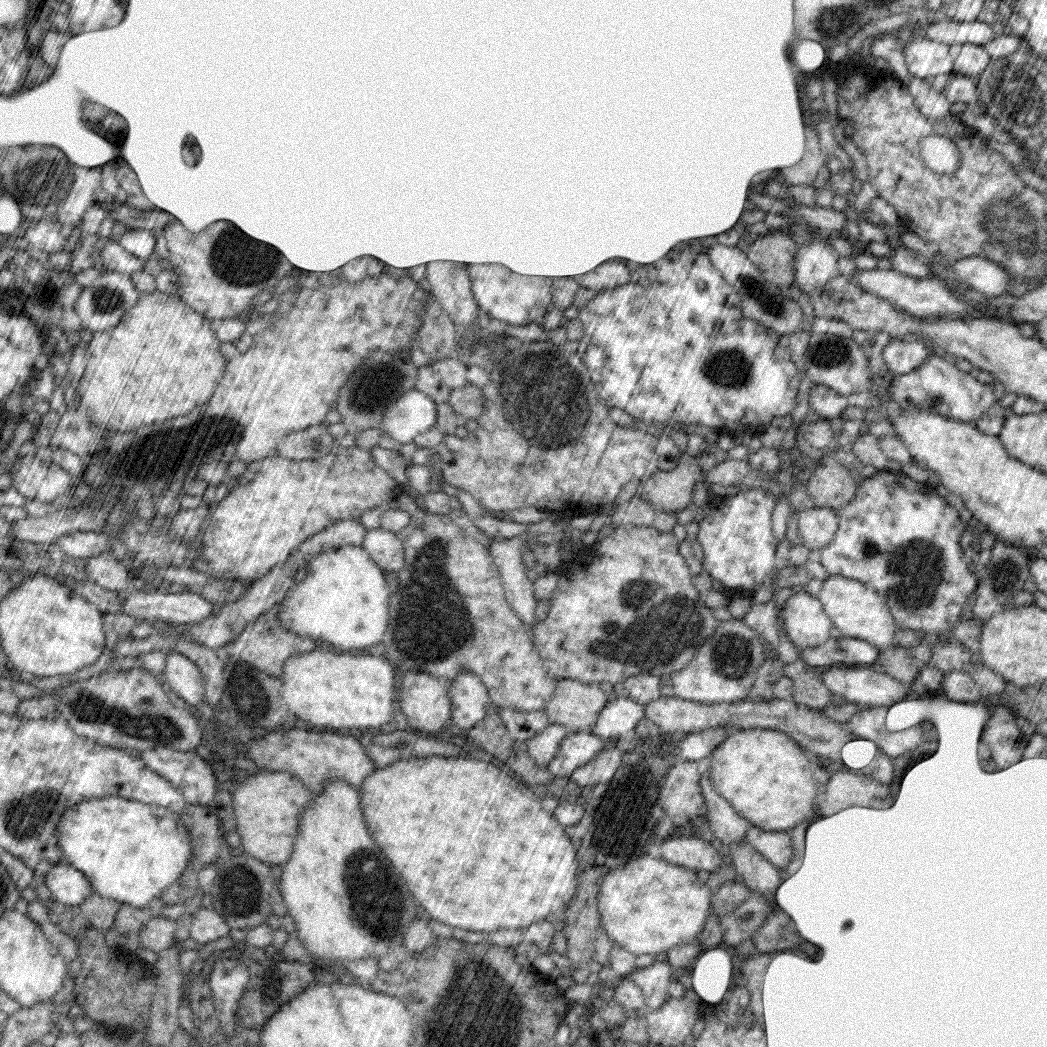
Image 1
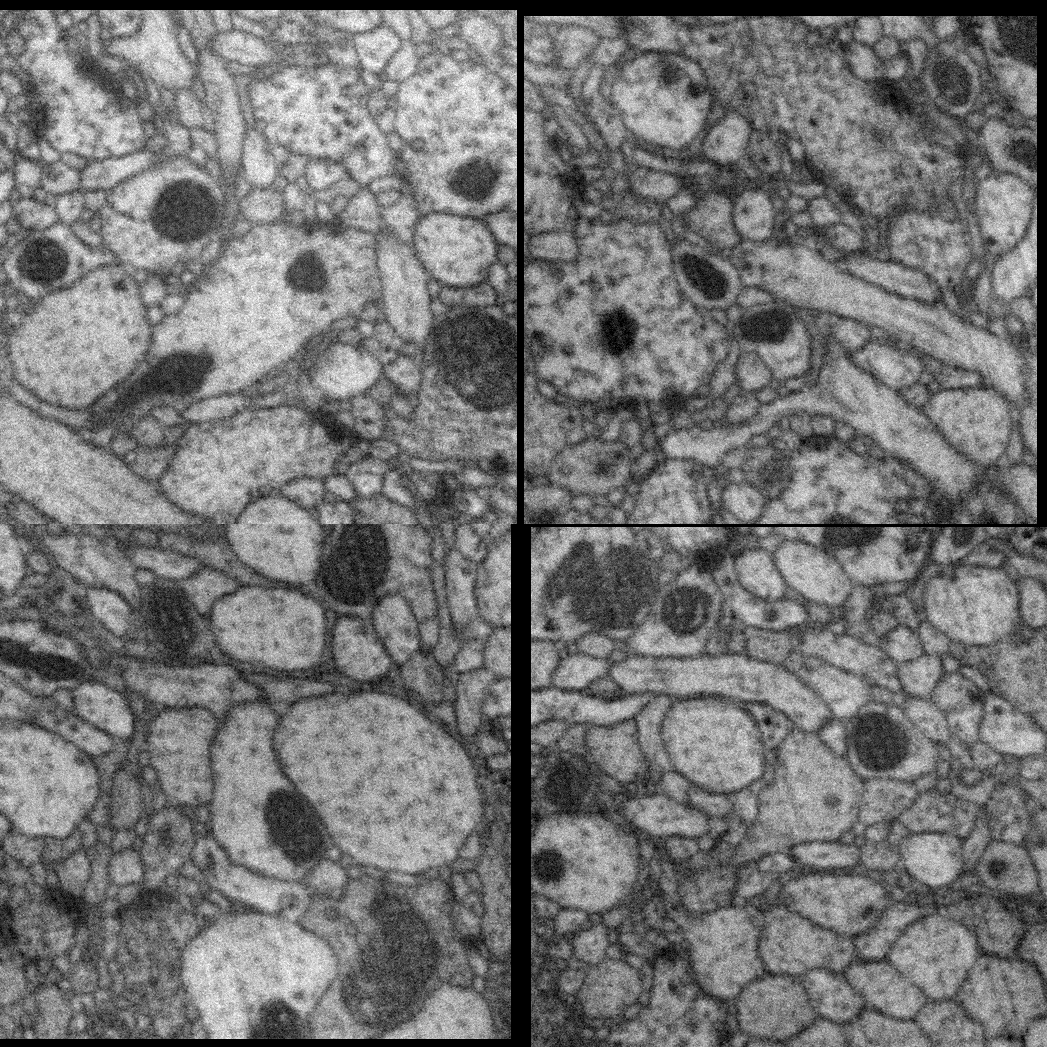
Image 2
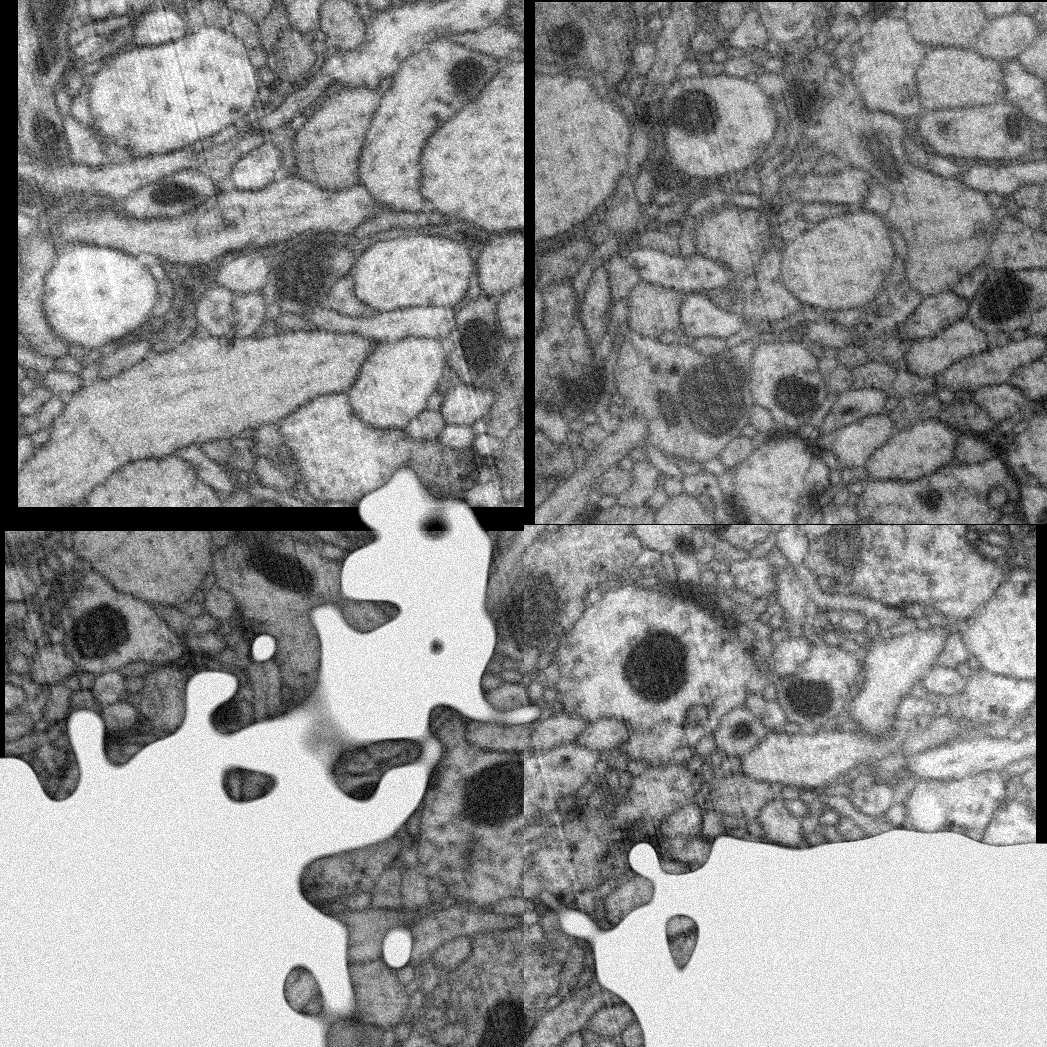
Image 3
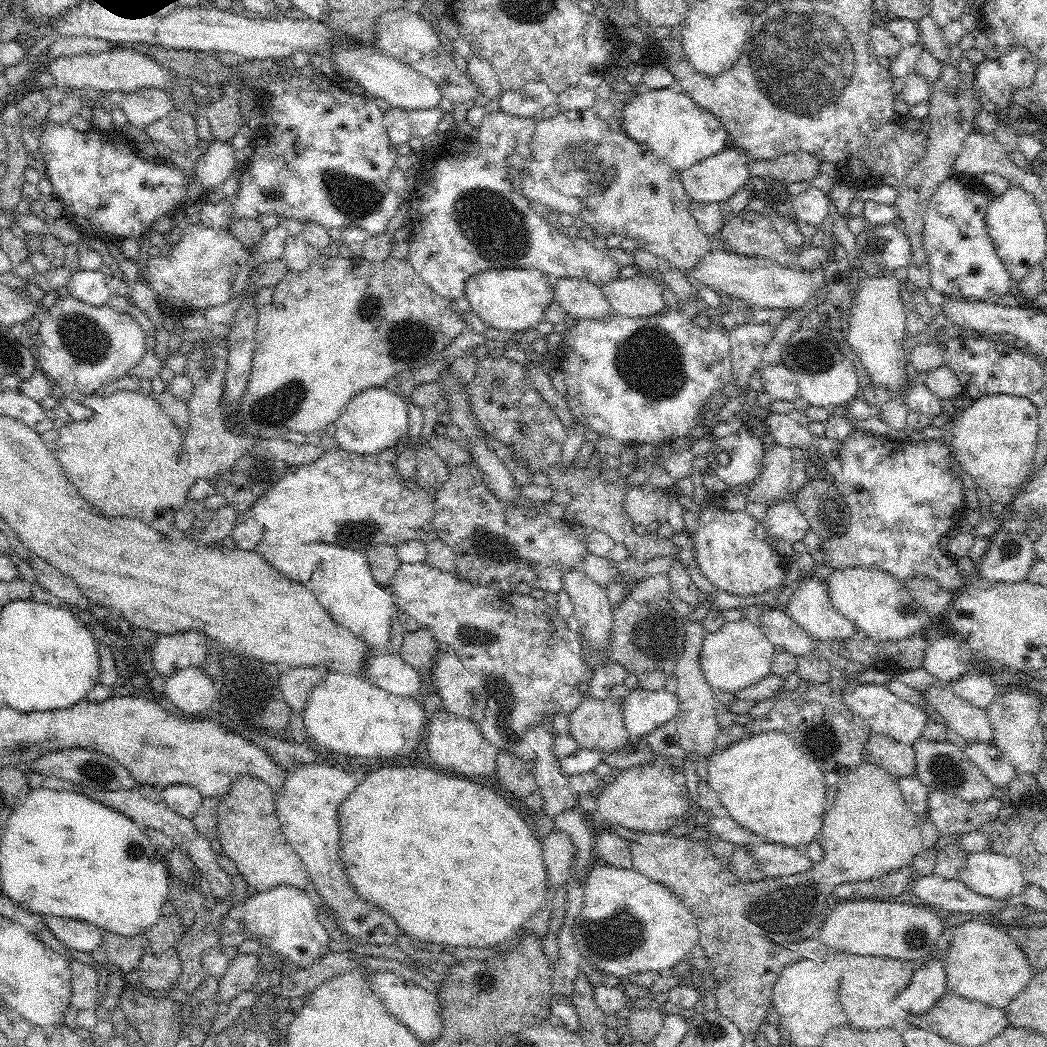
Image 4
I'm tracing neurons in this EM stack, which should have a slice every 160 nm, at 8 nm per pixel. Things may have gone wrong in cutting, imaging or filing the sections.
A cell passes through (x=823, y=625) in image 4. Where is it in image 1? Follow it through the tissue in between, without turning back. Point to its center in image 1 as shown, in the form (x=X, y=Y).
(x=807, y=622)

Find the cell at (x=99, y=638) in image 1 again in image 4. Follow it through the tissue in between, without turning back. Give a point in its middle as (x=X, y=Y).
(x=42, y=657)

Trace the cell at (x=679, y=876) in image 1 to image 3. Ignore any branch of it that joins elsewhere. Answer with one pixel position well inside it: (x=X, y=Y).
(x=712, y=125)

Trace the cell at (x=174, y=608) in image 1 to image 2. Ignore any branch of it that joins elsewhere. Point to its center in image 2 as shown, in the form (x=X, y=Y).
(x=171, y=566)

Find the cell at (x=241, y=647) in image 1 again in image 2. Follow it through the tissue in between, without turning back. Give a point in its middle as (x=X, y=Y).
(x=205, y=588)

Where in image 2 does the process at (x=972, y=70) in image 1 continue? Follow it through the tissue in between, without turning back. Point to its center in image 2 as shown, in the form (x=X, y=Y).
(x=899, y=22)

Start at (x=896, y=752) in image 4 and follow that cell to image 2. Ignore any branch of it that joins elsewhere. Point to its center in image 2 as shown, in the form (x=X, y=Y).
(x=732, y=676)

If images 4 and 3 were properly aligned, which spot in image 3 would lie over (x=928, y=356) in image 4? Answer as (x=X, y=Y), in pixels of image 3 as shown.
(x=927, y=704)

